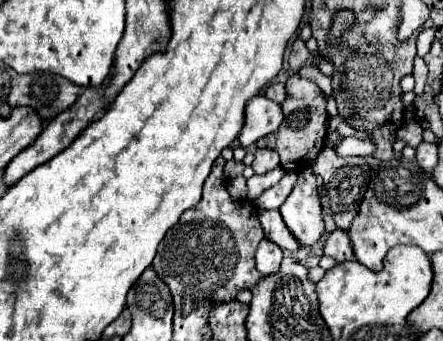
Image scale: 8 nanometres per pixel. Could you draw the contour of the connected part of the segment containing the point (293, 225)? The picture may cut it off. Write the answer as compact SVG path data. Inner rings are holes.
M311 168L301 172L293 192L289 194L279 212L285 226L301 246L313 246L323 236L325 224L317 196L315 174Z

